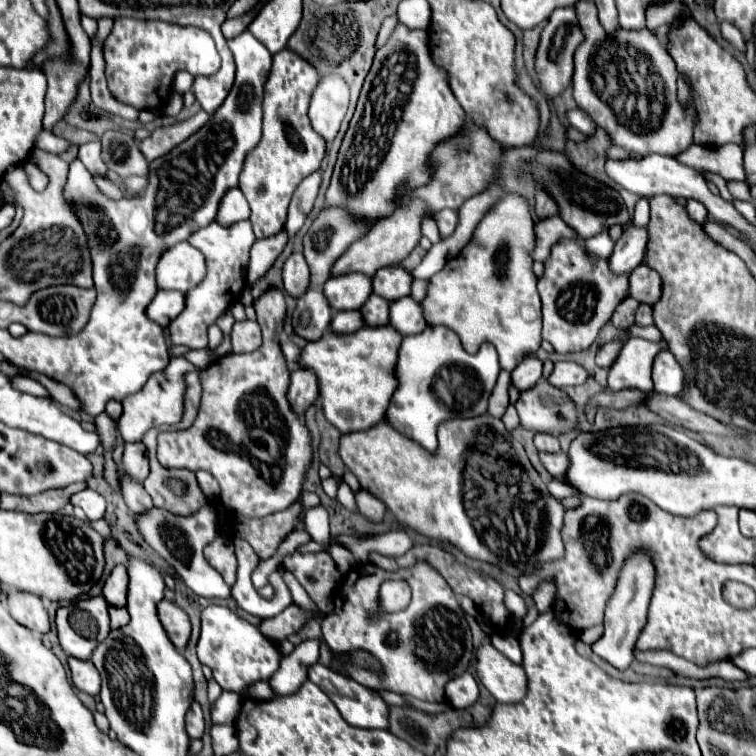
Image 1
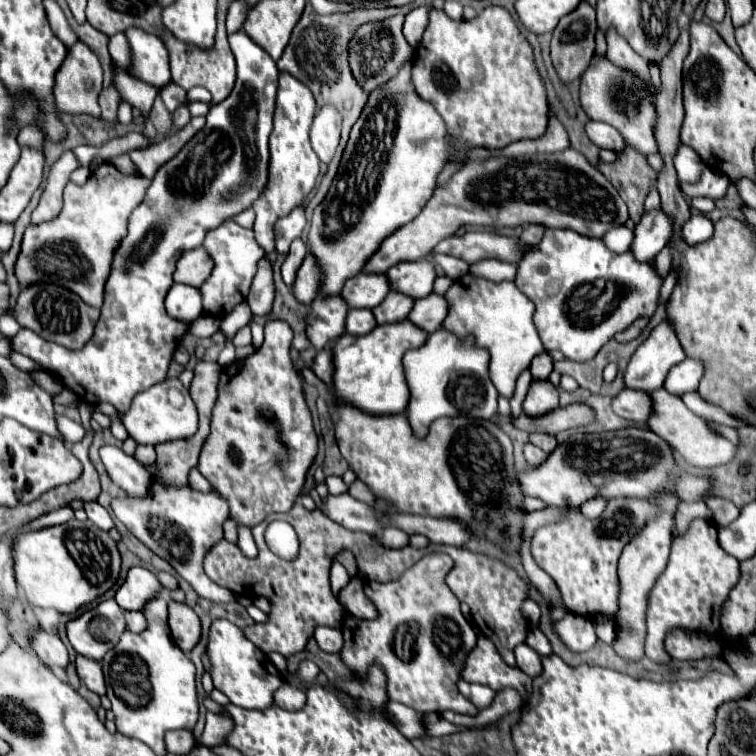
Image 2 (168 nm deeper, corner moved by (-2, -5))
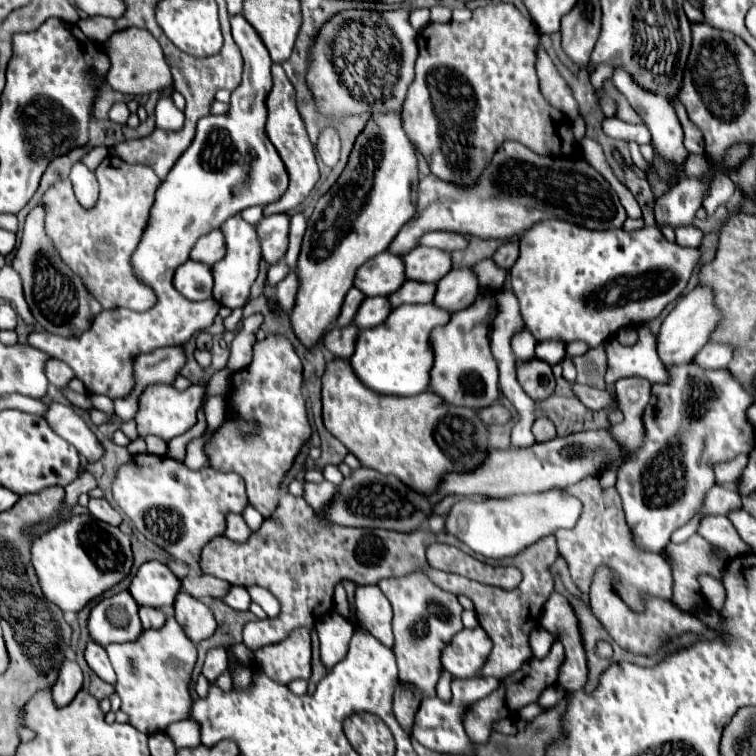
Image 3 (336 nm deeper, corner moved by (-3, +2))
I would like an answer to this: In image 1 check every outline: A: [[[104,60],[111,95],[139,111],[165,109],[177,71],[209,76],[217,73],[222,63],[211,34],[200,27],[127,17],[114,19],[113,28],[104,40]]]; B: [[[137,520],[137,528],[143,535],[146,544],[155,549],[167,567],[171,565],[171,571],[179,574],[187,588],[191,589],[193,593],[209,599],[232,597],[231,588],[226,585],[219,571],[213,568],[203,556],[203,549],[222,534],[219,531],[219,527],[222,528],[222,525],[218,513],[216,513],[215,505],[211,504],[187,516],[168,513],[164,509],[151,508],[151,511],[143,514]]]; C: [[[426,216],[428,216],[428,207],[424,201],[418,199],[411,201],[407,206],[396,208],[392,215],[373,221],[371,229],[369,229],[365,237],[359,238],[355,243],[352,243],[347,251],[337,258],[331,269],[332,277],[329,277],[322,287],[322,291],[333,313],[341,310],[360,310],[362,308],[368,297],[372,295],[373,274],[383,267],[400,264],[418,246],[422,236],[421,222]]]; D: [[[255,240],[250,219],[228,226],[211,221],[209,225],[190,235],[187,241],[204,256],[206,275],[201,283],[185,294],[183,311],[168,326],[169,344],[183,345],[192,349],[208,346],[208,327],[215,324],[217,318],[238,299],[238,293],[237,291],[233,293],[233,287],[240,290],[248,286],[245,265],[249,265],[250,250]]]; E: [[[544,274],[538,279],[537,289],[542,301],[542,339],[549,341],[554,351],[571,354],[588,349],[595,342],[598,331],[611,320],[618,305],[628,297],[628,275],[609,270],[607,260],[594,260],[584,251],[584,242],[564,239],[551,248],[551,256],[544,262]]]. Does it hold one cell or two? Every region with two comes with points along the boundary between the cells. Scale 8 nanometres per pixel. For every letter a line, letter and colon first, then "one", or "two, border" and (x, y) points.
A: one
B: one
C: two, border (332, 276), (355, 271), (371, 277)
D: one
E: one

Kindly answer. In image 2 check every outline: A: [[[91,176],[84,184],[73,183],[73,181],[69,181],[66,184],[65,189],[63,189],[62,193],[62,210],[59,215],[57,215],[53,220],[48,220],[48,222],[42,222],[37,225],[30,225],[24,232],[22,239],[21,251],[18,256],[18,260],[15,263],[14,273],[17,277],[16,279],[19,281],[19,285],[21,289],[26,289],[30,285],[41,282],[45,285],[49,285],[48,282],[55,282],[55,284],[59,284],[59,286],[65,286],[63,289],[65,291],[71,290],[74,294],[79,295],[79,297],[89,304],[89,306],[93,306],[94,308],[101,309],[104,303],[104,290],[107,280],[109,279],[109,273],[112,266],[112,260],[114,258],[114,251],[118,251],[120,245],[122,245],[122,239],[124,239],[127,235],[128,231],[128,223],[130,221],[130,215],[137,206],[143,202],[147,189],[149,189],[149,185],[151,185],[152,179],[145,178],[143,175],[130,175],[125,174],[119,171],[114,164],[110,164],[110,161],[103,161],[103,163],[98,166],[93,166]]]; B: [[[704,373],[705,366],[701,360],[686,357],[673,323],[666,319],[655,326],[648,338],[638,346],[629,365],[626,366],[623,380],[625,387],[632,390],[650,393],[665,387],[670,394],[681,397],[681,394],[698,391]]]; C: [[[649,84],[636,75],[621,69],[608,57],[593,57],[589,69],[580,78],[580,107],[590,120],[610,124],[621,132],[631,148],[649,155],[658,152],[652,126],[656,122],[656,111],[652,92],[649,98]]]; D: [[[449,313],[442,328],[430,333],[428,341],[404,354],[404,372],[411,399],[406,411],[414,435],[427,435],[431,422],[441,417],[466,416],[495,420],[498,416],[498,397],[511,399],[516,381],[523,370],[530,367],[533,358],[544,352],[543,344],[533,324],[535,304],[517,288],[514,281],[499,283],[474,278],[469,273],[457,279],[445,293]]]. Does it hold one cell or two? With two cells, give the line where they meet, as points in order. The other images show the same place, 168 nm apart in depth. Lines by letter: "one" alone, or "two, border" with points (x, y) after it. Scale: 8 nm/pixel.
A: one
B: two, border (686, 358), (678, 362), (668, 372), (664, 379), (664, 386)
C: one
D: two, border (442, 327), (461, 337), (469, 334), (477, 345), (486, 349), (490, 381), (498, 396)

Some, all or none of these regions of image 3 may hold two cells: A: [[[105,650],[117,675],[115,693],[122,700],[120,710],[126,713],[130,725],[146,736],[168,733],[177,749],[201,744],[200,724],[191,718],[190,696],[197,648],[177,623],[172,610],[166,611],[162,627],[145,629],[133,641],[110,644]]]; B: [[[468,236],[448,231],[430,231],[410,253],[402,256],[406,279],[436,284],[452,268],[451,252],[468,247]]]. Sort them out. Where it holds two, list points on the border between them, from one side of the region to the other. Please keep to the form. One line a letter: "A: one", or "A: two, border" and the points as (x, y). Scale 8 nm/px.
A: two, border (190, 718), (182, 718), (172, 722), (165, 731)
B: two, border (418, 244), (434, 247), (450, 253)

